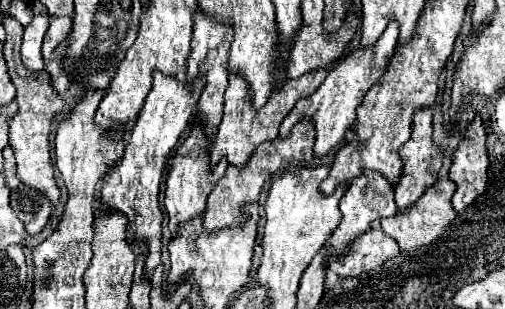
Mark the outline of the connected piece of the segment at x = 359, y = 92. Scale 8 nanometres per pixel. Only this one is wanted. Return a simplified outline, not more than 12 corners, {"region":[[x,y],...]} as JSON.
{"region":[[394,21],[368,47],[352,49],[324,83],[298,101],[280,135],[310,117],[314,155],[338,147],[356,109],[382,75]]}

